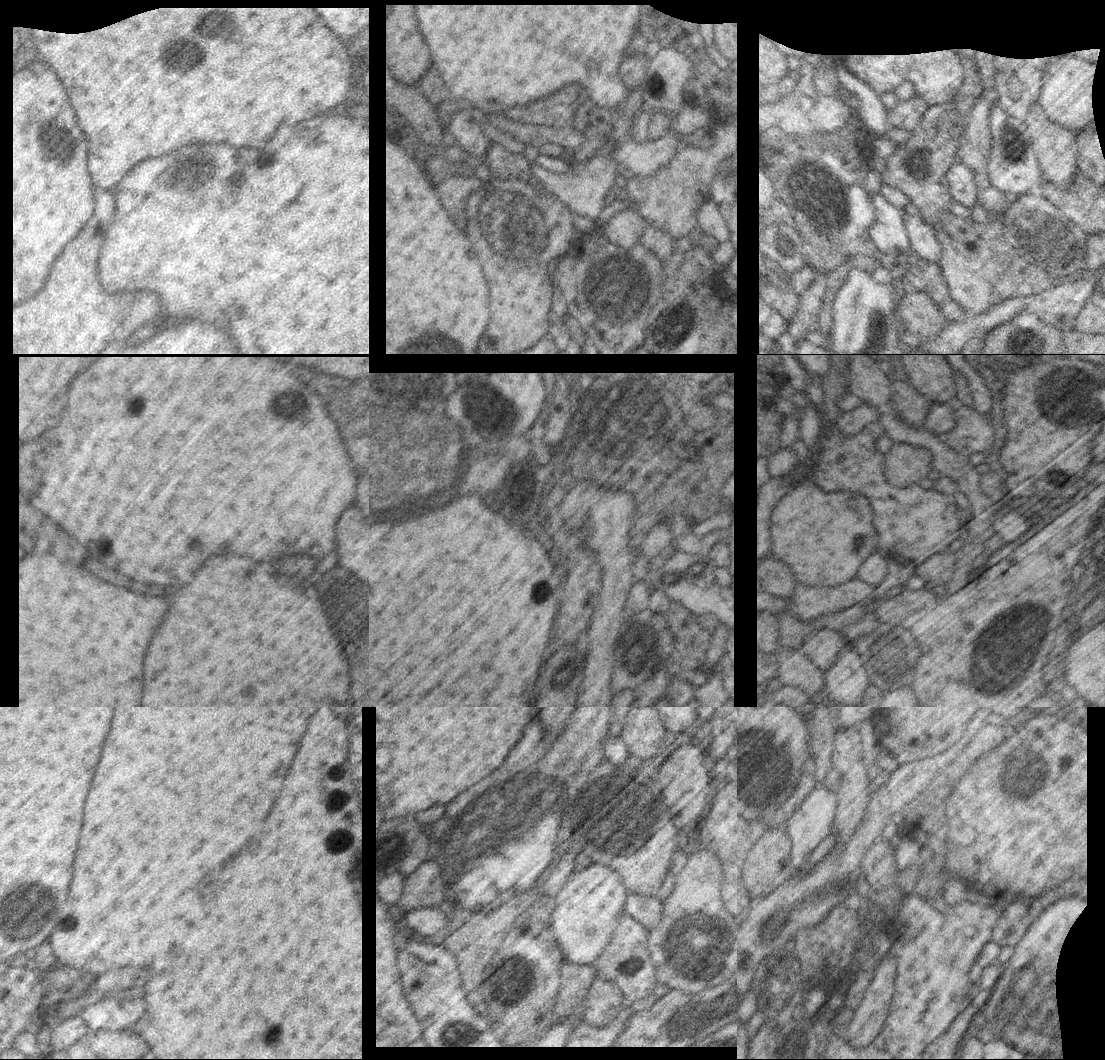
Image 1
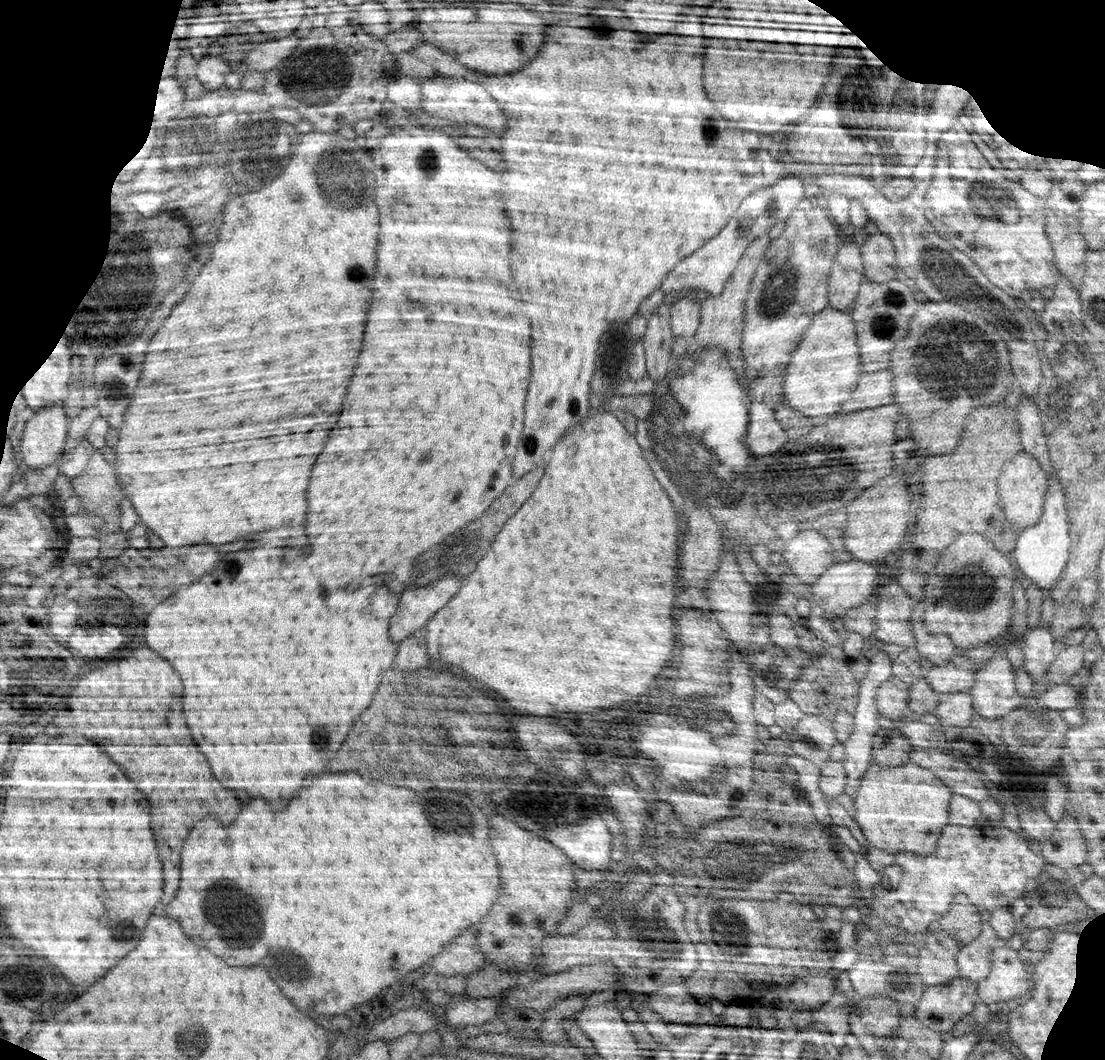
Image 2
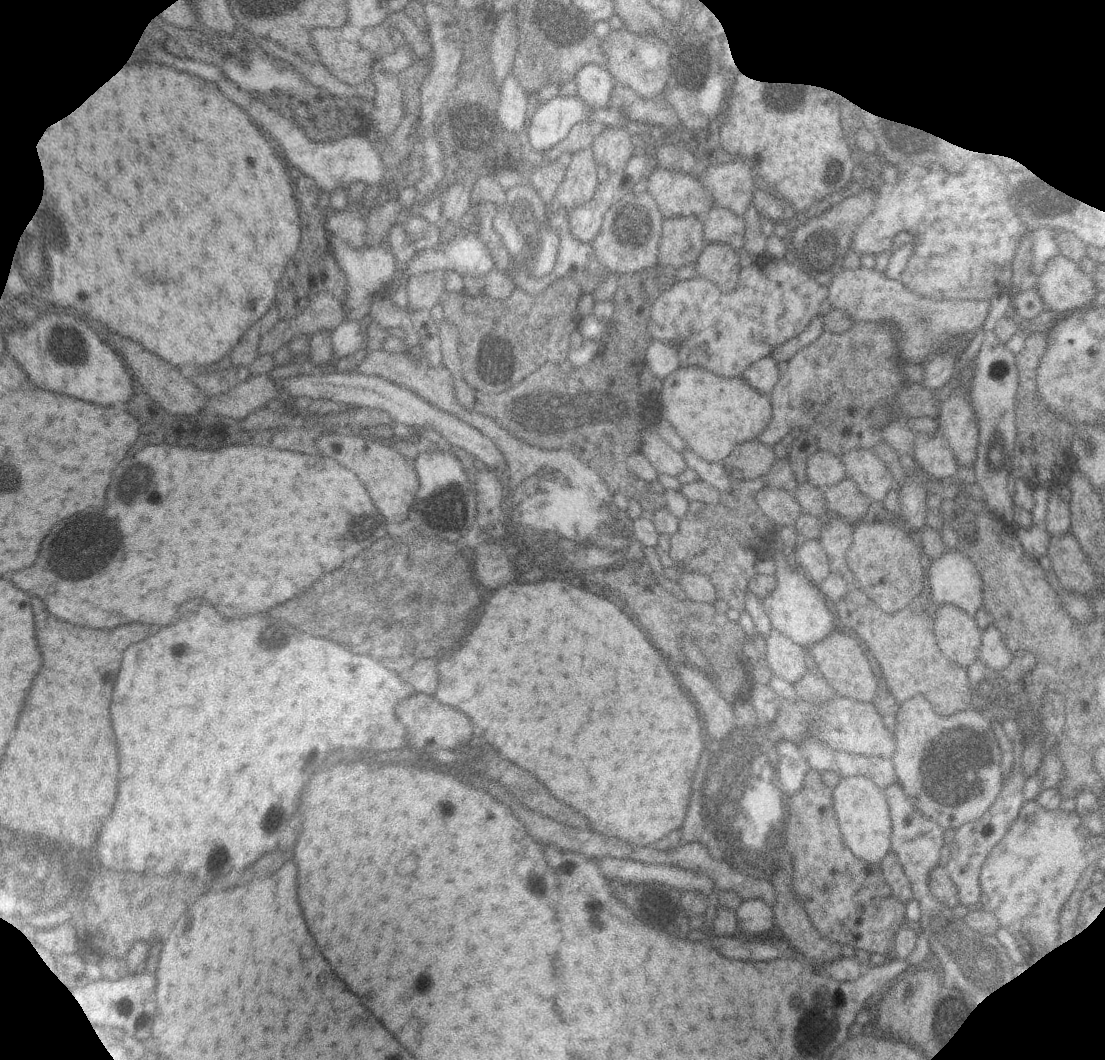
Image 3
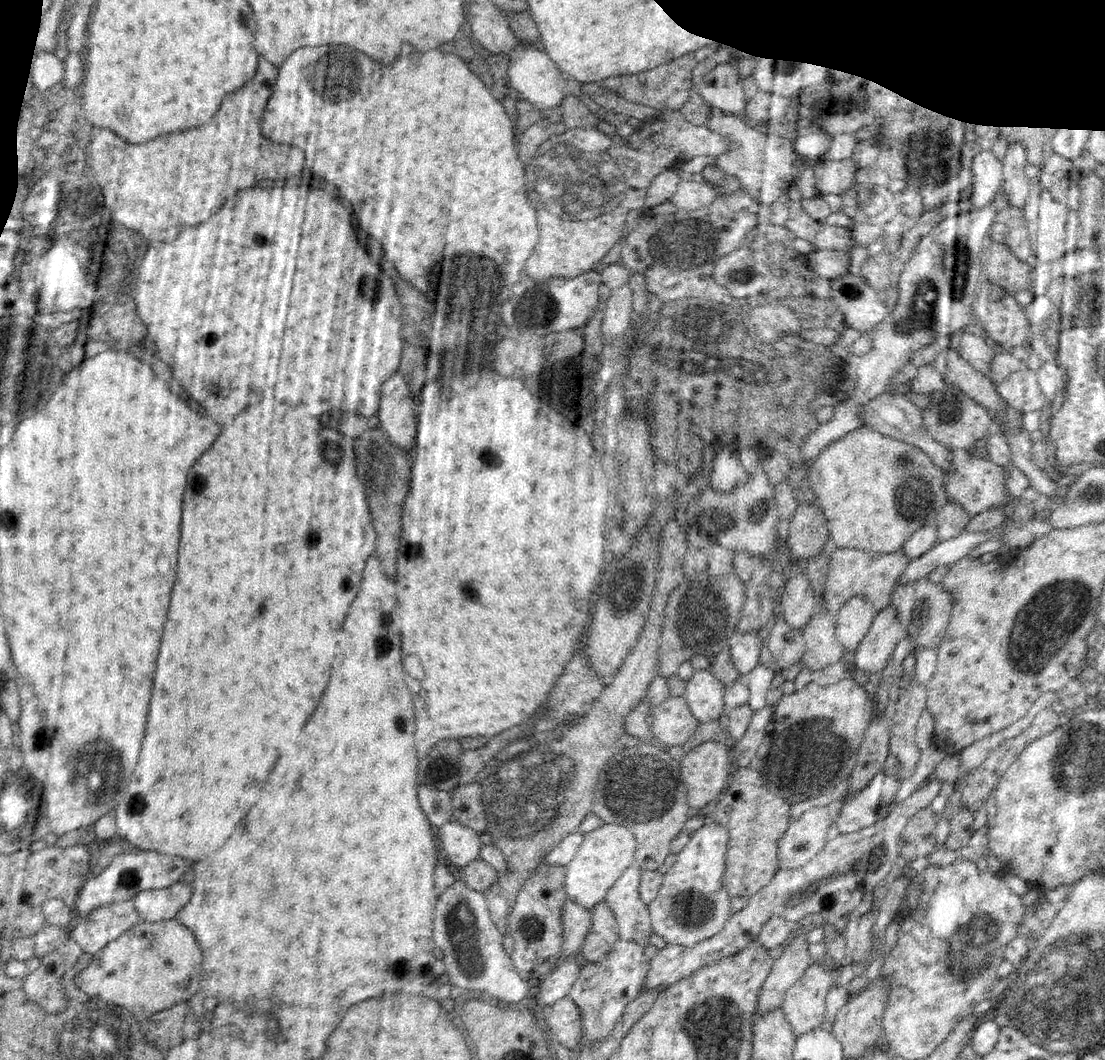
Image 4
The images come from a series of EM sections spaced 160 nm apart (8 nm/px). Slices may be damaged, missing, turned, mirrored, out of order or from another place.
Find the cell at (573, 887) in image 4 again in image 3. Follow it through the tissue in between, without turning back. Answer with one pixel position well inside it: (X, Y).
(860, 805)

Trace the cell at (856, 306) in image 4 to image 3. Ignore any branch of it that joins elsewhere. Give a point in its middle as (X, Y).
(631, 234)

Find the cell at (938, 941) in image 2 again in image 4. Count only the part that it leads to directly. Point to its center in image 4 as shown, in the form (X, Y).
(974, 348)

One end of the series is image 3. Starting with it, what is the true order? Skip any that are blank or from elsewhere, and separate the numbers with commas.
3, 2, 1, 4

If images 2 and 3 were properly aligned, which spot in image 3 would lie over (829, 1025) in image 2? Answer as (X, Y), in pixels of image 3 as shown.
(545, 215)

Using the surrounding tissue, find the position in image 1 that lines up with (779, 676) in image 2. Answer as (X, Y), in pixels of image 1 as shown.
(639, 636)

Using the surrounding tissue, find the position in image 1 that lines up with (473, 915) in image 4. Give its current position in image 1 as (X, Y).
(445, 977)

